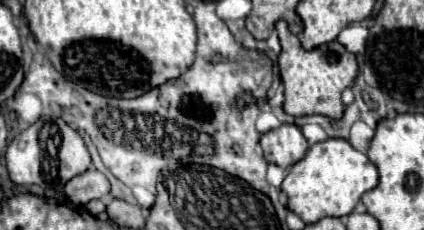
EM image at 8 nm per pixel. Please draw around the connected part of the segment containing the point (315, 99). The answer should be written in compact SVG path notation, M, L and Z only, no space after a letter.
M286 21L276 23L276 31L282 43L282 53L278 57L280 75L284 81L284 111L294 117L302 115L326 115L332 119L340 119L344 113L344 103L340 99L342 91L350 87L358 75L358 61L356 55L350 53L344 45L338 41L332 41L328 45L320 45L312 51L302 49L298 37L290 33Z

